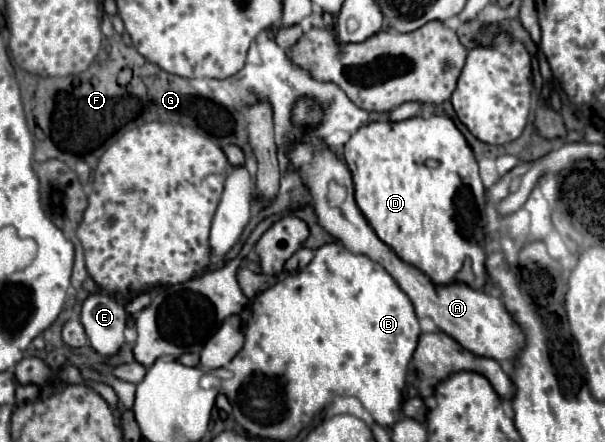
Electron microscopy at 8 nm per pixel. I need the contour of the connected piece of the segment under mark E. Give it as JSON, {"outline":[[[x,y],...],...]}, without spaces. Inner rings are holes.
{"outline":[[[90,295],[82,305],[80,321],[86,329],[90,345],[100,355],[110,357],[118,353],[126,341],[124,329],[128,325],[128,311],[114,295]]]}

